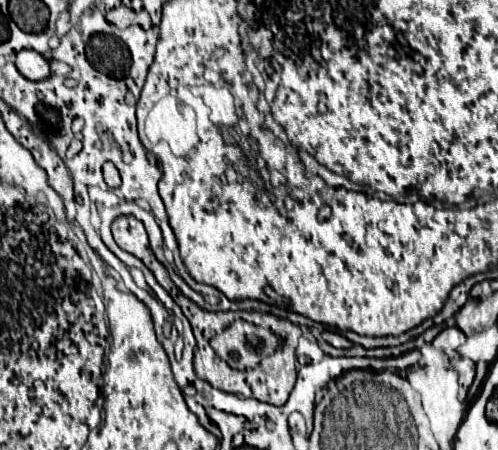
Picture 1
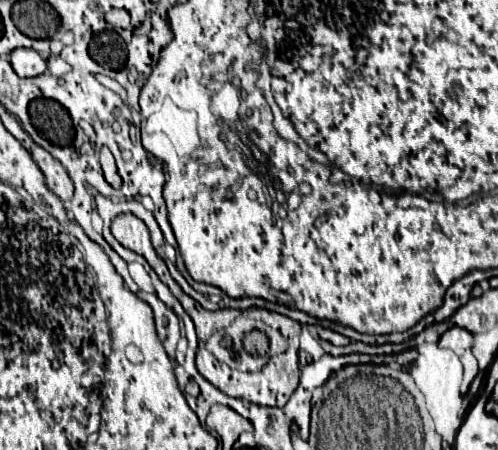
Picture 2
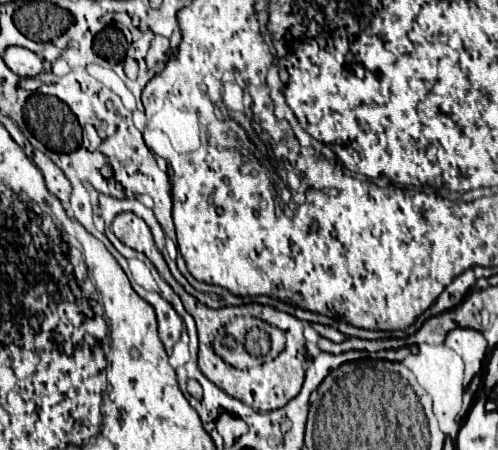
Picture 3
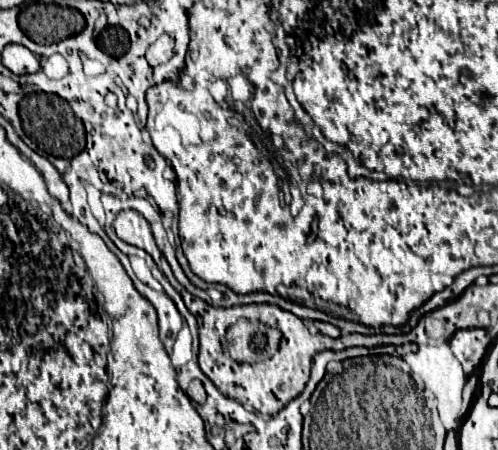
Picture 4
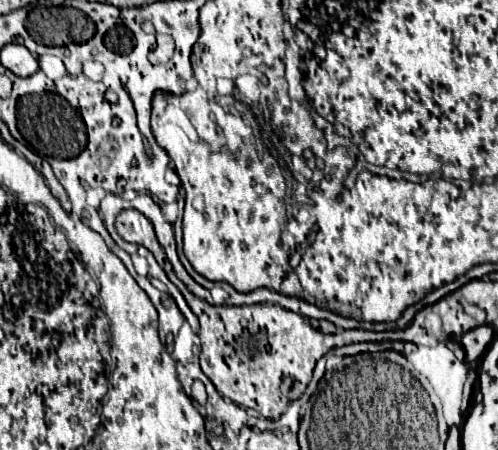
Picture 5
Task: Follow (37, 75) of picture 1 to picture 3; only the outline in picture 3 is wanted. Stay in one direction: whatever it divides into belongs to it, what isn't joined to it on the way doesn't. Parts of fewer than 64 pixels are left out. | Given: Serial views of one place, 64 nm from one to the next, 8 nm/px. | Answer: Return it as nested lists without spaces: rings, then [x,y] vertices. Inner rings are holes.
[[[10,46],[10,48],[6,48],[2,58],[4,58],[6,66],[18,76],[30,78],[30,76],[36,76],[42,72],[42,60],[34,52],[30,52],[28,48]]]

